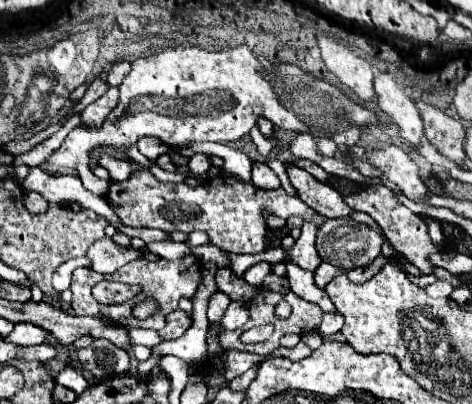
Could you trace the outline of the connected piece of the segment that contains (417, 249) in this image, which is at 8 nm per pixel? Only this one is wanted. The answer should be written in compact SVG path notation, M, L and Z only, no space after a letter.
M367 185L365 189L343 197L343 201L345 201L351 209L355 209L355 211L363 211L363 213L371 215L371 217L375 219L375 223L383 229L383 233L385 233L385 237L387 237L387 241L389 241L389 245L391 245L393 251L401 253L401 255L403 255L407 261L411 261L423 275L433 273L433 267L435 267L435 265L429 261L429 255L431 255L431 253L441 253L441 247L431 241L423 217L411 213L411 211L397 199L397 195L395 195L391 189L387 189L387 187L383 187L383 185L377 185L377 187L375 187L375 185Z

